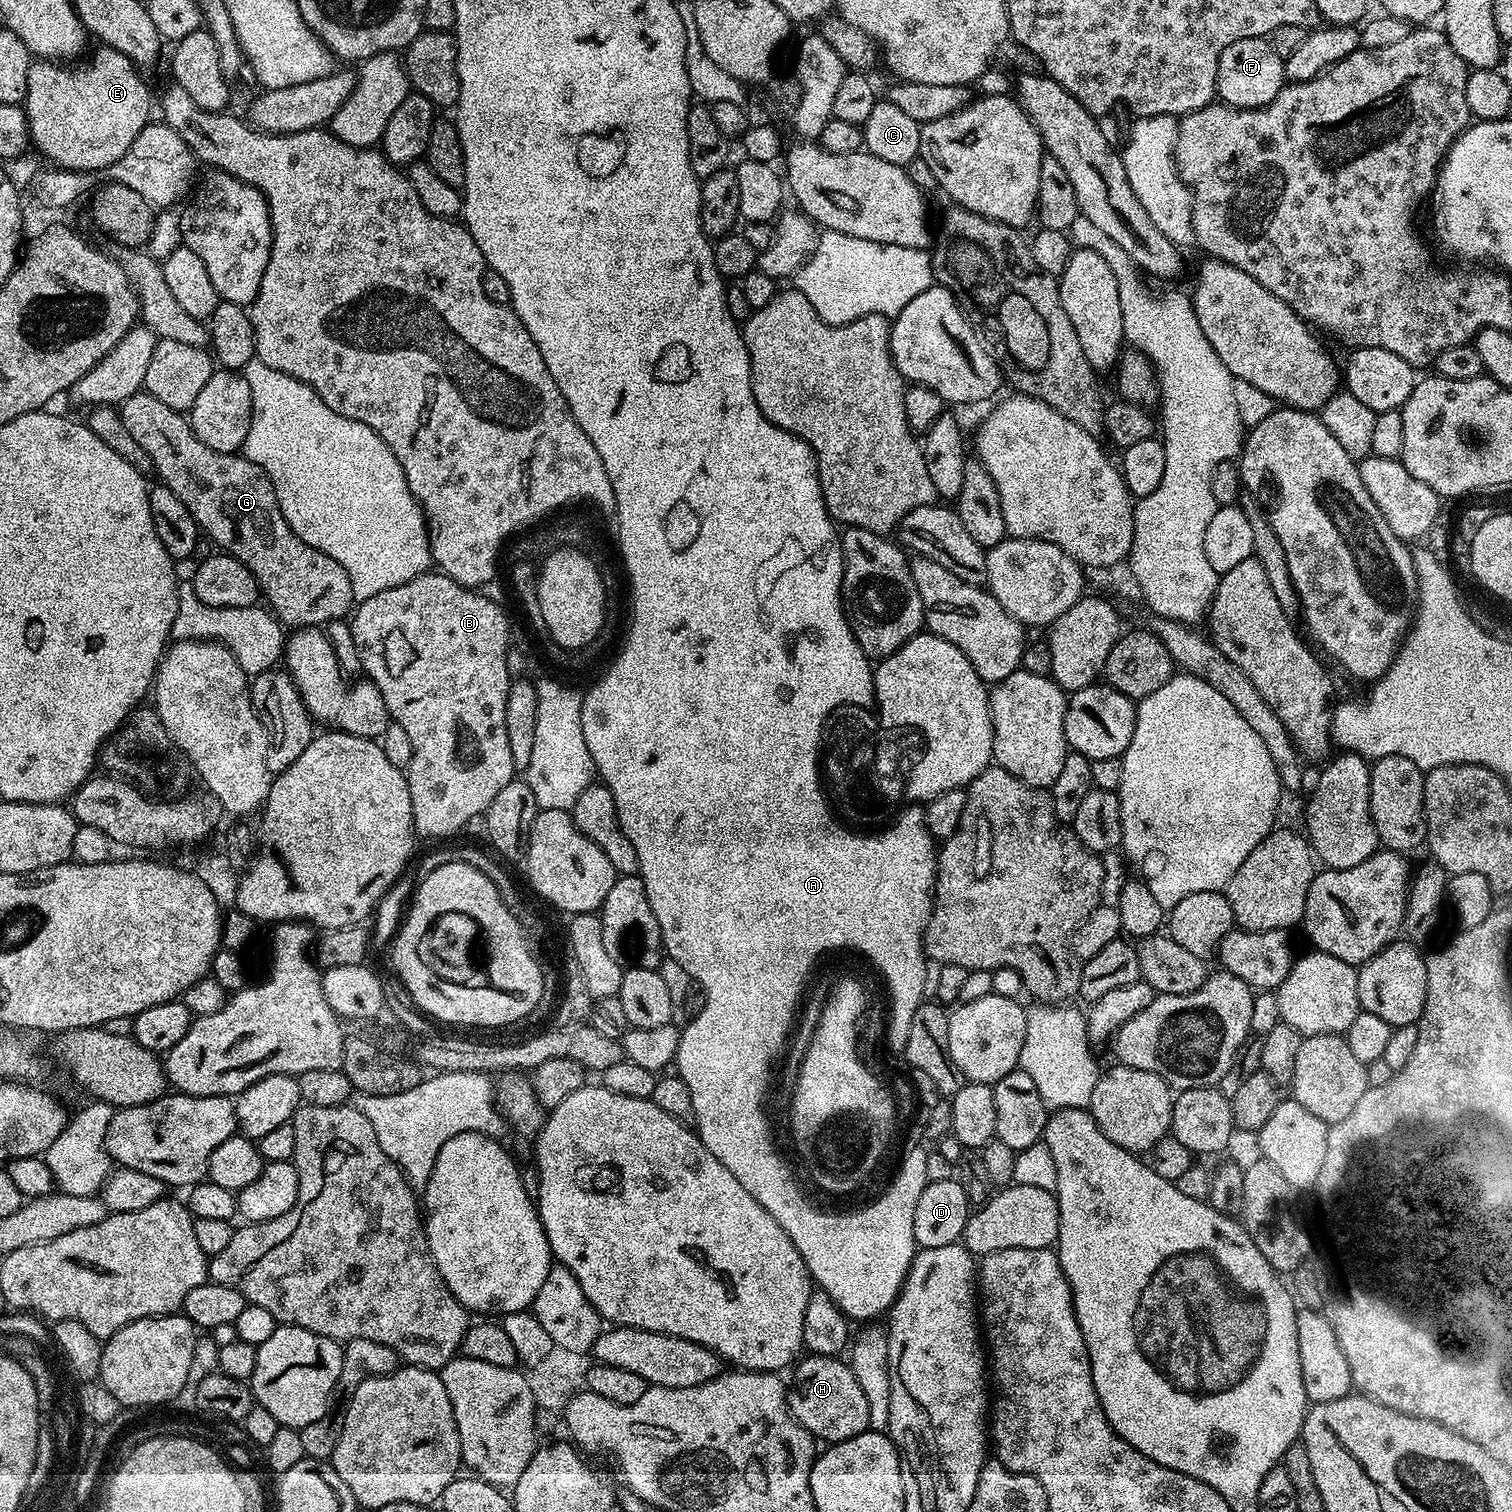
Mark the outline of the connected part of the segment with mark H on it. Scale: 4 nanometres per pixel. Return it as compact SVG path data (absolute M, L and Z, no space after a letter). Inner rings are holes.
M805 1355L795 1365L796 1373L787 1389L788 1410L792 1417L825 1445L869 1431L870 1406L866 1406L866 1394L862 1394L862 1386L858 1386L858 1378L854 1378L851 1367L842 1361L834 1356Z

